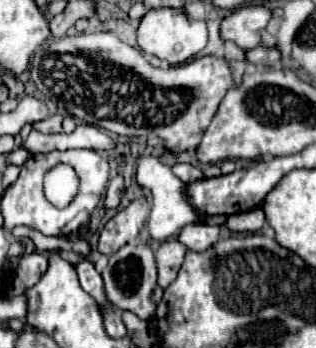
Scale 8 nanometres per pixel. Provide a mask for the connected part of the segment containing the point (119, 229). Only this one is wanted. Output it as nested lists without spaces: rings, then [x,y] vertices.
[[[134,199],[126,209],[118,211],[100,231],[98,251],[104,255],[112,255],[130,239],[136,239],[140,229],[148,219],[148,203],[146,199]]]

